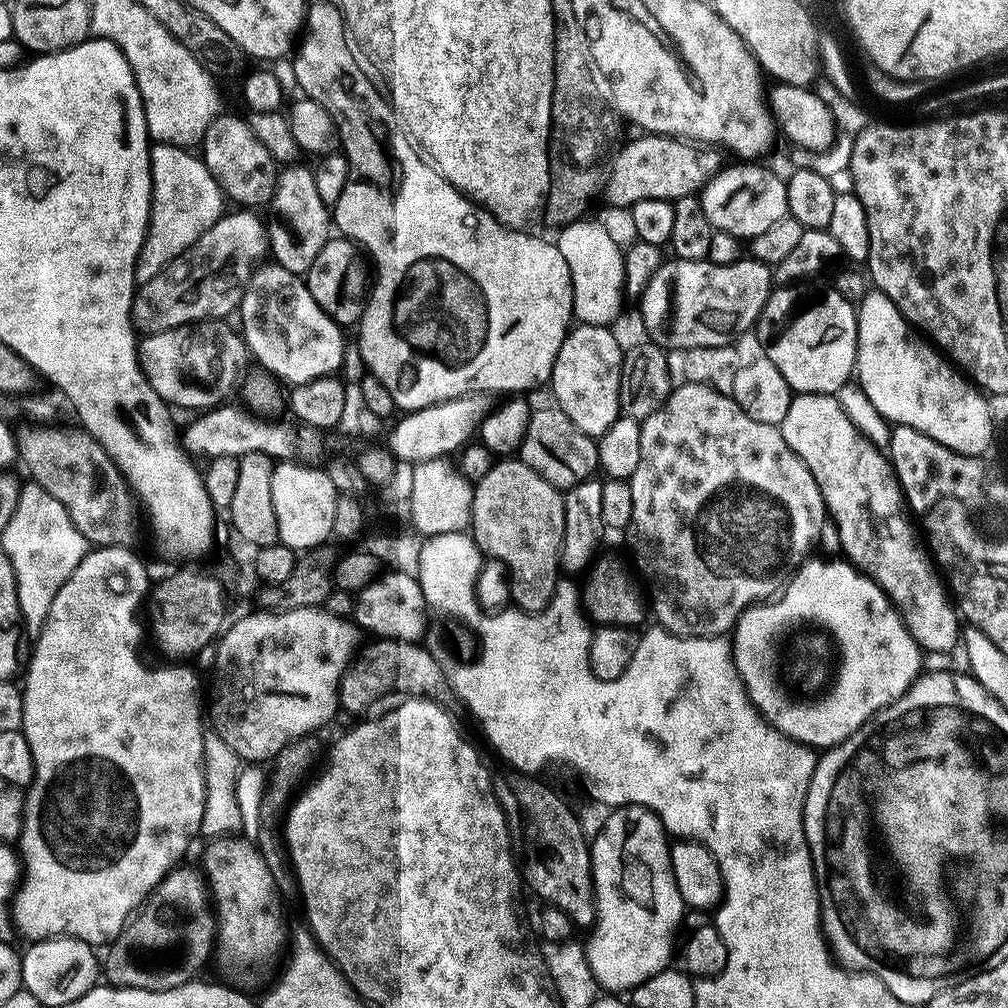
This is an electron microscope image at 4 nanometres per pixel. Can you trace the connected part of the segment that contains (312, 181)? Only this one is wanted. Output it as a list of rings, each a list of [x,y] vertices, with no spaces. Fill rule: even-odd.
[[[297,162],[285,167],[276,180],[276,192],[272,195],[270,208],[276,211],[276,220],[266,228],[266,244],[272,248],[271,259],[290,270],[295,276],[303,277],[314,266],[314,258],[322,250],[322,246],[330,238],[330,208],[322,202],[318,195],[316,173],[311,167],[303,168]]]

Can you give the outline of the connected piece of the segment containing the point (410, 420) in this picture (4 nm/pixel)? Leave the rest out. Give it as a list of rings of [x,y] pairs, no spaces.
[[[469,392],[466,396],[401,415],[401,420],[388,436],[387,447],[397,461],[405,460],[408,466],[415,466],[422,460],[437,460],[451,455],[450,452],[457,453],[479,433],[484,417],[494,407],[492,400],[493,397],[487,392]]]

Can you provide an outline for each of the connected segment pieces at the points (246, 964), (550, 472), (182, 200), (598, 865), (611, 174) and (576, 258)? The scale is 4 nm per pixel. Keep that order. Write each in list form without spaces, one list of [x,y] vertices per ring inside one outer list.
[[[227,834],[209,839],[207,843],[203,883],[214,909],[216,968],[229,985],[252,990],[248,988],[256,988],[263,980],[271,981],[277,975],[290,944],[284,908],[276,893],[276,880],[272,877],[271,866],[252,845],[255,843],[251,839],[240,834]]]
[[[555,406],[537,407],[533,411],[528,430],[518,449],[518,459],[561,490],[574,488],[584,480],[593,479],[600,466],[596,440],[578,430],[578,426],[566,418],[564,411]]]
[[[155,143],[149,149],[151,162],[152,194],[148,215],[148,230],[136,259],[137,283],[154,278],[174,258],[181,256],[216,220],[224,214],[226,200],[220,184],[210,174],[201,157],[189,149],[173,144]]]
[[[625,804],[609,812],[612,813],[605,818],[596,841],[593,839],[590,844],[594,923],[584,944],[584,959],[601,989],[624,994],[669,967],[671,960],[668,959],[674,956],[672,939],[686,913],[686,905],[682,894],[678,894],[678,882],[674,882],[670,836],[660,817],[638,804]]]
[[[646,134],[637,140],[628,140],[625,148],[616,156],[616,161],[608,168],[606,181],[606,194],[608,200],[616,208],[631,209],[634,202],[642,202],[642,198],[662,198],[675,202],[683,196],[699,193],[706,183],[704,164],[695,152],[691,143],[675,136],[662,136],[659,134]]]
[[[581,218],[573,224],[559,229],[554,243],[566,258],[572,279],[572,311],[580,324],[593,324],[603,328],[615,325],[620,311],[624,308],[624,252],[616,245],[616,240],[600,224],[589,218]]]

